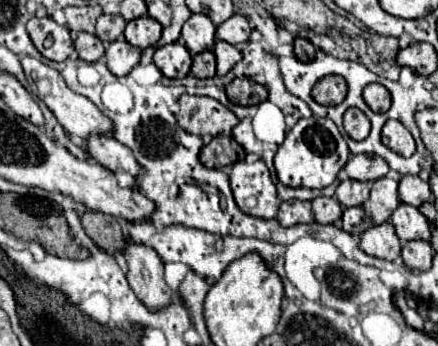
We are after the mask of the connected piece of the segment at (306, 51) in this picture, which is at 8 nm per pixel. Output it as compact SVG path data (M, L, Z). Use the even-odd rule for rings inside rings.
M296 37L296 41L294 41L294 53L296 53L298 61L306 63L306 61L312 61L316 57L316 47L308 39Z

